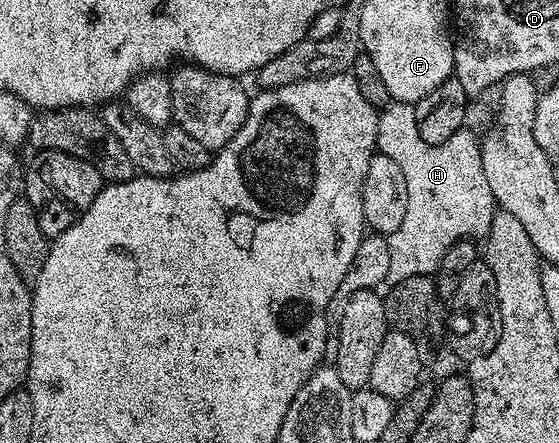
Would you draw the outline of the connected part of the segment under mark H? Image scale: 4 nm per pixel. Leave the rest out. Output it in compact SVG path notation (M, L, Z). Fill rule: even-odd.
M390 102L379 112L378 125L377 125L377 152L386 157L390 157L392 161L399 166L404 174L404 183L407 186L407 210L404 213L403 222L400 228L387 236L389 241L388 245L388 277L387 282L389 284L399 283L402 280L407 280L408 277L414 277L418 275L429 275L435 274L438 270L439 263L442 261L442 257L446 251L460 240L469 238L472 234L480 229L480 231L489 230L491 221L493 219L493 213L496 209L494 198L492 197L491 190L488 186L488 181L485 180L484 176L484 165L482 159L482 150L478 135L469 130L468 127L463 127L456 133L452 134L447 141L440 143L432 143L424 140L424 137L420 136L419 130L416 127L415 121L415 109L411 103L395 103Z

